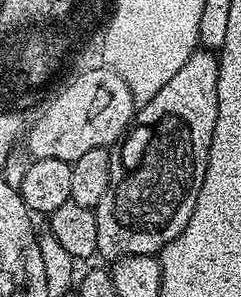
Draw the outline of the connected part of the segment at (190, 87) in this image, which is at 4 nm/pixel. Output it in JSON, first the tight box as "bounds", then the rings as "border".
{"bounds":[95,50,220,262],"border":[[[197,50],[182,62],[182,70],[154,94],[154,98],[143,101],[133,115],[126,135],[111,149],[110,186],[106,186],[106,194],[102,194],[102,202],[98,202],[95,214],[98,218],[98,253],[105,256],[108,262],[115,262],[125,256],[156,256],[160,249],[165,248],[171,240],[178,238],[182,230],[186,230],[186,222],[190,222],[190,214],[194,214],[194,202],[198,202],[198,190],[202,190],[202,182],[206,178],[208,159],[210,158],[210,142],[214,138],[214,126],[218,122],[218,74],[220,62],[217,53],[212,50]]]}

